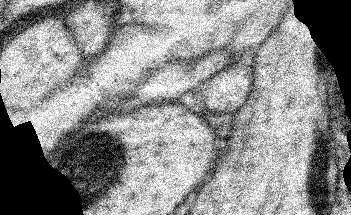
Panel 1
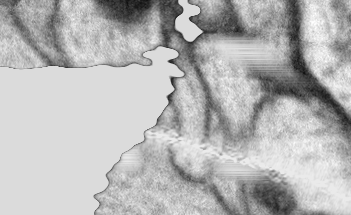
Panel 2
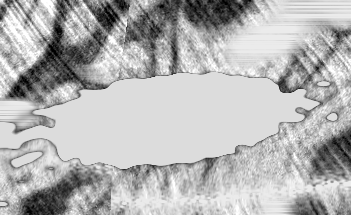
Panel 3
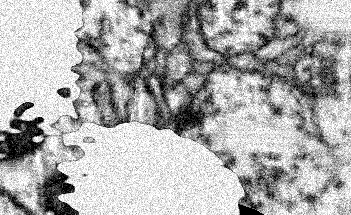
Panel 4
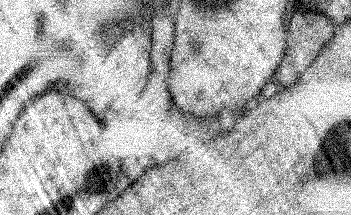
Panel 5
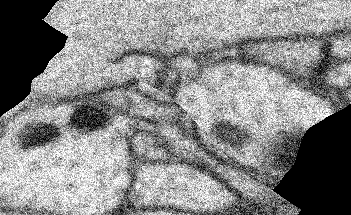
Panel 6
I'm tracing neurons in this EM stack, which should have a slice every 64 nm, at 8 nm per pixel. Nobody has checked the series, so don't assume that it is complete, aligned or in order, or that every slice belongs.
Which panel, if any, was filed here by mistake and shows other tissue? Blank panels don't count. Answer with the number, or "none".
4

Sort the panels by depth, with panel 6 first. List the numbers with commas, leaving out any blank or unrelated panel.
6, 5, 3, 2, 1

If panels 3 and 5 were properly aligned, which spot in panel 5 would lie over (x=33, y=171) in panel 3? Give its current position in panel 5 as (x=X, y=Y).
(x=34, y=190)

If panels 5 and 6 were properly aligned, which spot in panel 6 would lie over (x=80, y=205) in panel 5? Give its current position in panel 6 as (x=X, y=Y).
(x=56, y=119)

